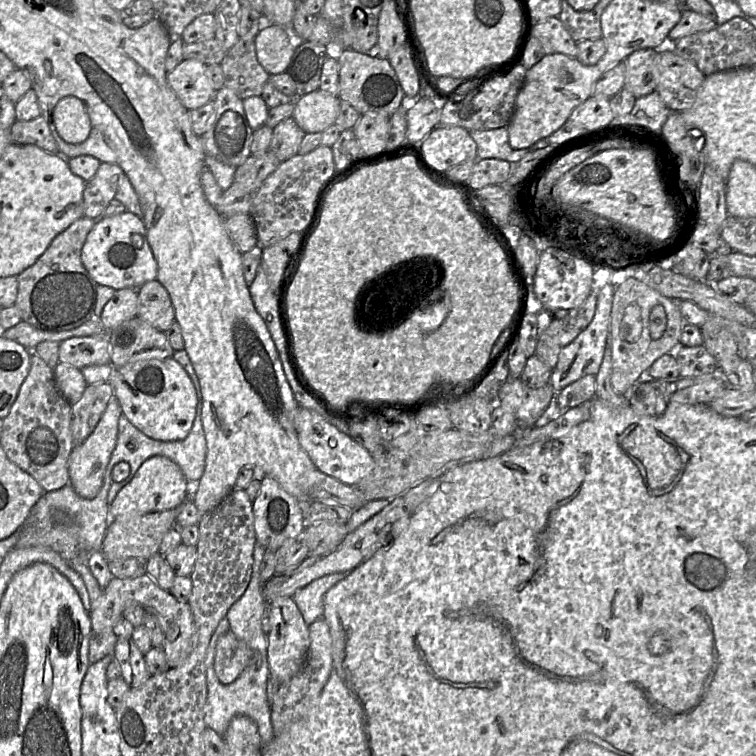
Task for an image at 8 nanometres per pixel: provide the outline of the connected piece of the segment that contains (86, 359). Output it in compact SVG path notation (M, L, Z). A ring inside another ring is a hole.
M108 332L106 337L74 337L59 344L59 363L82 369L110 362Z

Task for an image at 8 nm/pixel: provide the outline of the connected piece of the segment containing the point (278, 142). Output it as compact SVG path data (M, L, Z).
M293 117L284 119L273 129L270 151L284 162L298 154L305 134Z

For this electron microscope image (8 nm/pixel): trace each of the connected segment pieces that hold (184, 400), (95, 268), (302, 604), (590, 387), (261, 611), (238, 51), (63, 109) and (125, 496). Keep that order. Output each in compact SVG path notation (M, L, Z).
M173 358L112 367L108 384L121 406L122 414L147 437L159 441L179 441L188 436L195 420L198 398L188 373Z
M128 211L96 219L83 245L81 261L95 282L115 290L134 288L137 292L144 283L155 280L158 273L143 220Z
M333 573L322 576L299 589L292 599L298 606L307 625L322 617L325 594L348 573Z
M586 375L556 393L540 423L553 420L571 408L585 404L596 397L596 377Z
M256 543L253 553L253 570L250 583L244 592L244 594L237 600L228 610L226 615L226 619L229 622L230 630L242 641L244 641L251 650L251 659L256 656L258 661L258 654L266 654L268 658L268 630L269 630L269 622L268 622L268 603L263 598L263 586L264 584L261 581L260 575L260 566L263 560L265 548Z
M239 39L238 42L229 50L221 62L223 69L225 86L231 88L242 100L260 96L263 87L270 80L270 74L259 63L254 39Z
M67 96L57 103L52 112L52 122L60 137L69 144L84 142L91 132L86 107L75 96Z
M153 456L140 466L130 482L119 491L110 506L110 518L144 515L177 508L188 498L189 489L189 481L175 462L163 456Z

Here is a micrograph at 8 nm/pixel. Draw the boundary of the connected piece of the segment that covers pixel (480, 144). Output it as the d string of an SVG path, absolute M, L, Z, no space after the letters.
M507 127L490 130L468 130L477 145L478 159L501 159L509 163L517 163L528 153L547 147L545 139L523 149L513 149L509 144Z

